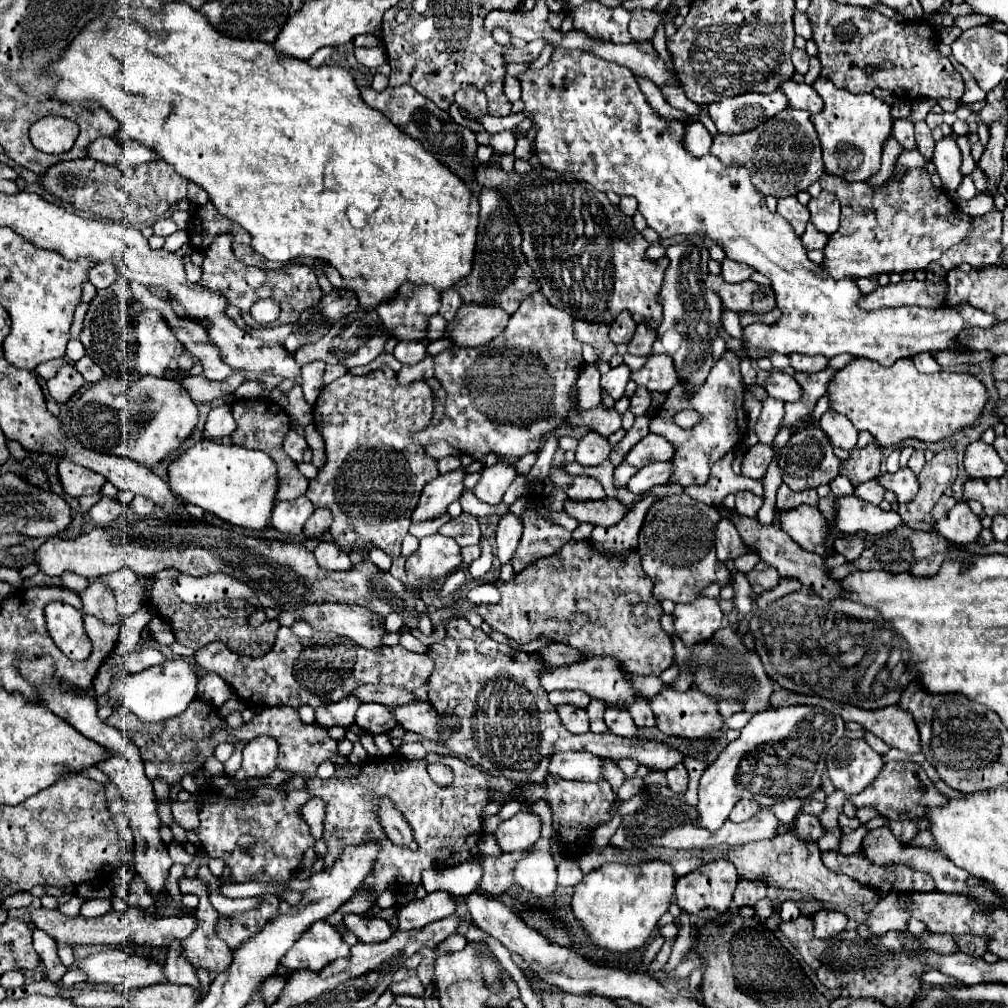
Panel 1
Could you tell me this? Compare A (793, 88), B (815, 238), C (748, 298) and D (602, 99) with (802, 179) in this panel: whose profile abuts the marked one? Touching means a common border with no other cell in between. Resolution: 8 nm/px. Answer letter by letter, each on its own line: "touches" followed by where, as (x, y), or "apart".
A: touches (800, 109)
B: apart
C: apart
D: touches (740, 165)

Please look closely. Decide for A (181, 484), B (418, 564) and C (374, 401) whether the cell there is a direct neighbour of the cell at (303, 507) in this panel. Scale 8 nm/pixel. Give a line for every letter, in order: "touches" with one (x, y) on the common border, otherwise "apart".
A: touches (271, 511)
B: apart
C: touches (310, 500)

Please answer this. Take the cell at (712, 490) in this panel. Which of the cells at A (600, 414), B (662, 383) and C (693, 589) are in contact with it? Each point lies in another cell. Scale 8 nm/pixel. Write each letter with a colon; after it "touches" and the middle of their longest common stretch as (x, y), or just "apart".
A: apart
B: apart
C: touches (700, 500)

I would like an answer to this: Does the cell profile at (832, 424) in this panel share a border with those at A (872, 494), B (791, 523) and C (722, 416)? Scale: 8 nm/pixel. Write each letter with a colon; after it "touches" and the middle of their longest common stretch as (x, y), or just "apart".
A: apart
B: apart
C: apart

